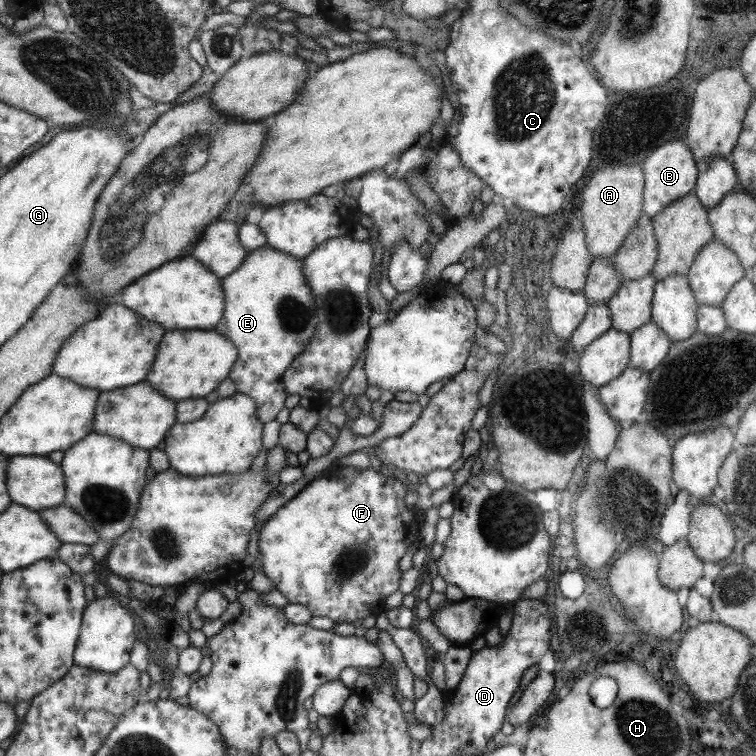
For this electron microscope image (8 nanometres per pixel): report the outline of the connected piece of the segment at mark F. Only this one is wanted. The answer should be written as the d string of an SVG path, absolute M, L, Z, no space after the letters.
M345 465L325 478L317 475L263 523L257 541L261 572L287 602L301 604L311 616L325 616L335 625L383 613L385 598L399 584L397 562L413 546L421 527L421 516L403 501L405 492L401 481L385 477L370 466L361 469Z

